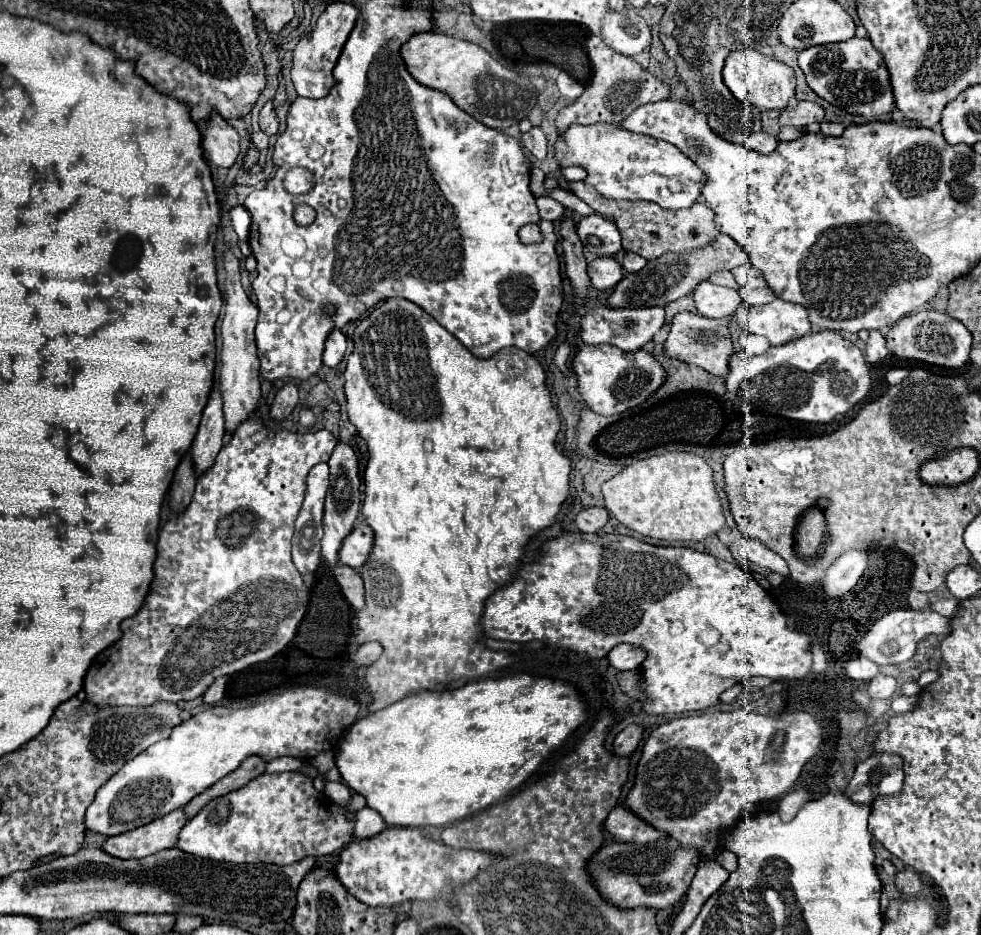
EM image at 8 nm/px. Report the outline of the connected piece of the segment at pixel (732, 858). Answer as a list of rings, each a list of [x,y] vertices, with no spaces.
[[[724,849],[724,851],[720,851],[720,853],[718,853],[718,863],[720,863],[724,869],[736,871],[736,867],[738,867],[738,855],[736,855],[734,851]]]

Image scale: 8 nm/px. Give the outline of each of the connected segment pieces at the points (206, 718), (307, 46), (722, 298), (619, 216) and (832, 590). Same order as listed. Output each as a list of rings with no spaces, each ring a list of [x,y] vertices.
[[[278,687],[278,693],[264,695],[250,695],[230,699],[228,705],[215,705],[194,715],[192,719],[176,725],[170,733],[170,737],[150,745],[146,751],[130,759],[118,773],[114,773],[98,791],[96,799],[86,811],[86,829],[112,837],[126,831],[132,831],[136,827],[142,827],[158,817],[164,817],[166,813],[184,807],[190,799],[200,795],[204,789],[212,787],[216,781],[232,773],[248,755],[262,755],[266,761],[280,757],[280,755],[292,755],[300,759],[312,759],[320,751],[333,749],[336,739],[340,739],[342,731],[346,731],[358,713],[358,705],[348,695],[336,695],[334,691],[328,691],[324,687]]]
[[[330,3],[324,13],[318,17],[318,23],[314,31],[302,39],[302,43],[296,45],[294,49],[294,67],[292,67],[292,81],[296,87],[296,93],[302,97],[314,97],[320,99],[328,95],[328,91],[334,85],[332,69],[338,61],[338,55],[344,47],[344,43],[350,37],[350,31],[354,29],[358,19],[358,9],[352,3]]]
[[[702,281],[694,289],[694,303],[700,315],[712,319],[724,319],[738,311],[742,297],[736,289],[728,289],[722,285],[714,285],[710,281]]]
[[[584,181],[570,183],[570,189],[576,197],[588,203],[596,213],[600,213],[602,217],[610,217],[618,225],[620,235],[622,235],[622,247],[626,251],[632,251],[648,261],[666,253],[690,253],[698,247],[710,245],[720,235],[714,223],[714,211],[706,203],[694,203],[688,209],[670,211],[648,201],[634,203],[634,201],[604,199],[598,191],[594,191],[594,187],[588,187]]]
[[[846,551],[842,557],[836,559],[832,567],[826,569],[824,577],[820,579],[822,593],[826,593],[826,597],[832,599],[842,597],[858,583],[866,567],[868,567],[866,551]]]

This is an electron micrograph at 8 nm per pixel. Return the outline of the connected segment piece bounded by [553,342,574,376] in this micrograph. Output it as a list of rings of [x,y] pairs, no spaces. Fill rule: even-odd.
[[[563,342],[558,346],[553,358],[556,366],[565,376],[574,375],[573,371],[565,365],[571,350],[570,344],[568,342]]]

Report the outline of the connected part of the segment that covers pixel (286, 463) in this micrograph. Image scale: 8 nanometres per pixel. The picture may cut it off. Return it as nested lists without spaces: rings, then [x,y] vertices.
[[[258,413],[236,427],[214,465],[198,477],[190,505],[182,513],[170,511],[168,523],[160,531],[154,581],[142,609],[122,623],[122,639],[104,649],[90,665],[84,691],[92,705],[150,707],[160,701],[200,699],[218,677],[268,661],[292,641],[306,613],[310,589],[292,563],[290,539],[304,501],[306,475],[314,465],[330,459],[336,443],[328,429],[314,433],[274,431],[264,425]]]

